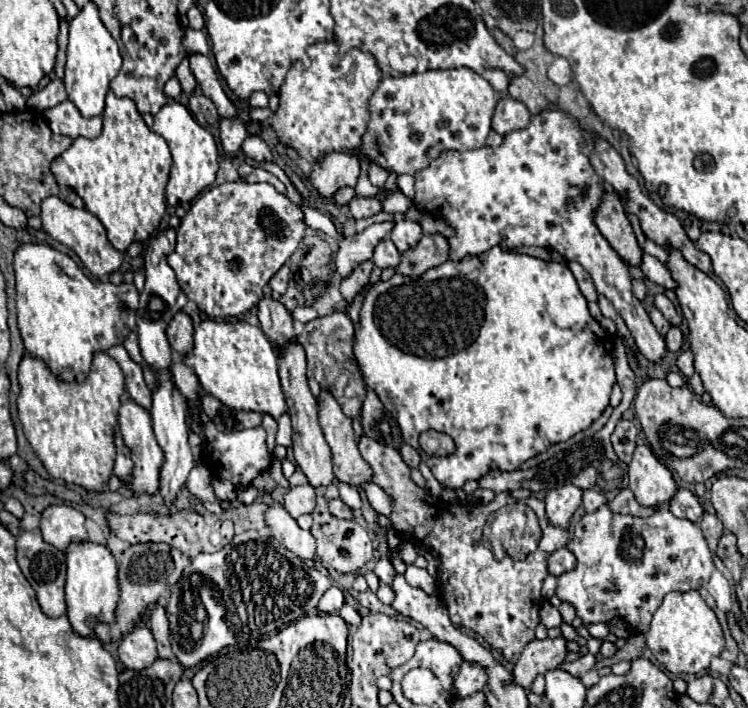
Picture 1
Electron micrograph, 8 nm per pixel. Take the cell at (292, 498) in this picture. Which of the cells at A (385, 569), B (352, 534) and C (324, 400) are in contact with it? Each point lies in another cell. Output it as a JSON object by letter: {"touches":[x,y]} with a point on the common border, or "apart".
{"A":"apart","B":{"touches":[315,500]},"C":"apart"}

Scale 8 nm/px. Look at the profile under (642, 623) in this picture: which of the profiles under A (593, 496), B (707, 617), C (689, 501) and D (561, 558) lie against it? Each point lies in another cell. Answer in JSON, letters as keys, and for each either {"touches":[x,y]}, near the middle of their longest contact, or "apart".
{"A":{"touches":[596,509]},"B":{"touches":[662,603]},"C":{"touches":[679,516]},"D":{"touches":[575,561]}}

